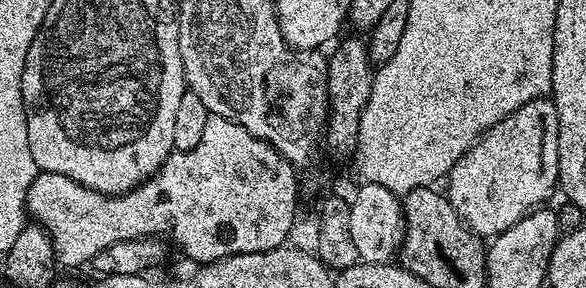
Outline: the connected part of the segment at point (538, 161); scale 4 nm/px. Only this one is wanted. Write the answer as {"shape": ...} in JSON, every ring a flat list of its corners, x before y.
{"shape":[[543,97,528,101,528,105,520,105,520,109,508,118,501,119,495,127,489,127,485,135,458,158,445,180,444,194,475,235,493,237,512,229,516,221,541,208,545,204,542,202,558,186,558,114,553,102]]}

